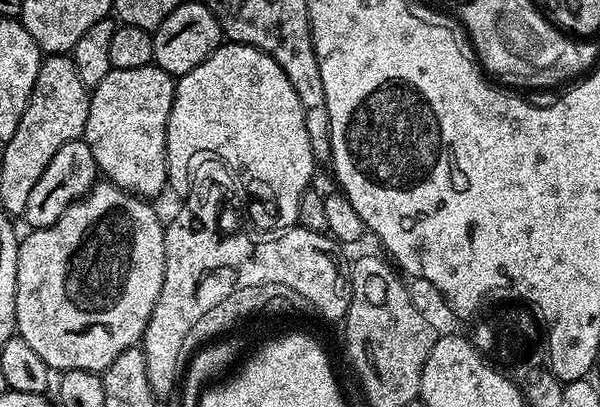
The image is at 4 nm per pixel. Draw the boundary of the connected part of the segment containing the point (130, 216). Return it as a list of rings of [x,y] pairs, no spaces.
[[[107,181],[97,182],[96,186],[77,199],[66,209],[58,221],[49,227],[37,227],[29,230],[20,240],[18,249],[18,273],[16,274],[16,329],[19,335],[46,361],[46,365],[53,372],[63,373],[82,369],[103,373],[114,360],[126,349],[137,346],[144,338],[144,330],[150,321],[150,313],[154,313],[154,305],[158,301],[158,295],[162,293],[162,281],[166,269],[166,245],[164,244],[165,224],[160,223],[160,215],[151,207],[147,198],[133,195],[130,191],[123,191],[118,185]]]

